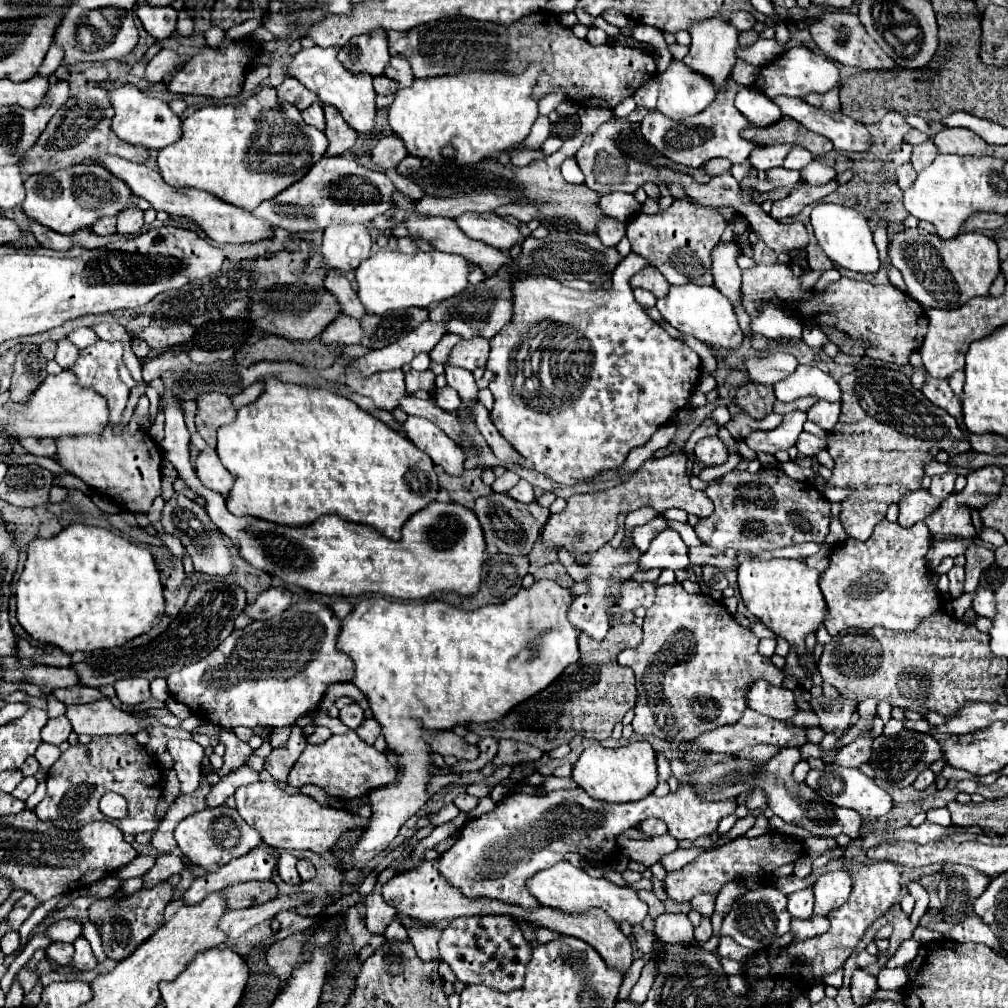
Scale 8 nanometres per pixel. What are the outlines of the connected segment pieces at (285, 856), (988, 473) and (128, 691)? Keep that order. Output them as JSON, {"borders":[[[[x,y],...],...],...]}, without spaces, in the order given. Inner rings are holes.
{"borders":[[[[282,852],[280,860],[278,860],[278,876],[286,884],[292,884],[292,886],[296,886],[296,884],[302,882],[300,876],[298,876],[298,872],[296,872],[296,862],[298,862],[298,858],[294,854],[290,854],[290,852]]],[[[986,466],[968,474],[968,484],[962,492],[958,492],[958,504],[982,510],[990,504],[1004,486],[1004,470],[1000,466]]],[[[128,678],[128,680],[118,680],[118,684],[114,684],[116,688],[116,696],[122,704],[128,706],[136,706],[140,702],[150,700],[150,682],[146,678]]]]}

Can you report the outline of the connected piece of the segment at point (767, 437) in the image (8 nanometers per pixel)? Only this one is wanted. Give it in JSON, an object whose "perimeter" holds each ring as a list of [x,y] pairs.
{"perimeter":[[[790,412],[784,415],[784,420],[778,428],[770,432],[752,432],[746,438],[746,444],[754,452],[766,452],[766,454],[776,454],[778,450],[788,450],[796,444],[802,426],[806,422],[806,412]]]}

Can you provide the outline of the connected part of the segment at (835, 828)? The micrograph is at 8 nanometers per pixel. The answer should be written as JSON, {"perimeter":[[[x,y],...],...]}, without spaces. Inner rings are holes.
{"perimeter":[[[782,748],[778,752],[778,756],[772,756],[766,764],[762,764],[762,768],[758,768],[754,764],[754,760],[712,752],[710,760],[706,760],[706,764],[702,764],[702,768],[690,768],[690,764],[686,764],[682,760],[674,760],[672,774],[676,776],[678,782],[694,780],[694,784],[698,784],[698,792],[702,792],[702,796],[706,796],[706,800],[726,800],[730,796],[738,798],[746,790],[760,788],[766,794],[768,808],[776,816],[780,816],[784,822],[806,828],[818,836],[836,838],[838,834],[846,834],[854,840],[860,838],[862,816],[858,816],[858,812],[854,812],[854,810],[832,806],[828,800],[822,800],[822,796],[818,796],[818,792],[814,792],[808,784],[796,782],[792,776],[792,770],[798,762],[800,762],[798,748]]]}

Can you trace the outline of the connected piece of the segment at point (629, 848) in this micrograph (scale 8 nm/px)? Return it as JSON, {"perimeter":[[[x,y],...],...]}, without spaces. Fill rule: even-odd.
{"perimeter":[[[638,828],[628,830],[620,840],[618,840],[622,854],[628,856],[630,860],[636,860],[640,864],[644,864],[646,868],[650,868],[652,864],[656,864],[662,856],[674,852],[678,848],[678,840],[670,834],[664,836],[656,836],[650,838],[644,832],[640,832]]]}

